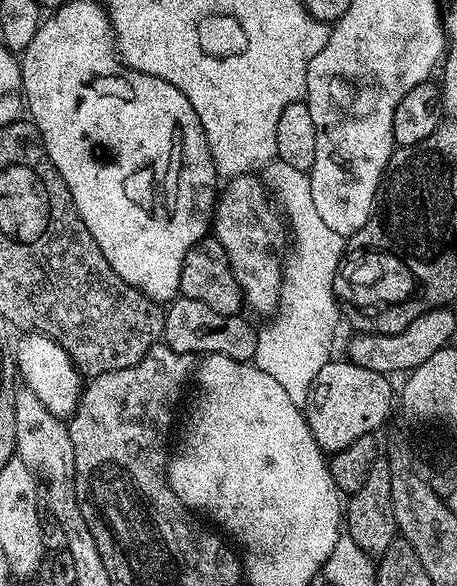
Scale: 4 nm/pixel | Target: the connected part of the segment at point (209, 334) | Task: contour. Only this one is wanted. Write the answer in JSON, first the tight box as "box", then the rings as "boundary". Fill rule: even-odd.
{"box":[162,295,259,361],"boundary":[[[179,295],[165,309],[162,340],[174,352],[187,354],[224,354],[233,360],[253,361],[257,352],[259,329],[253,328],[242,314],[217,312],[196,298]]]}

